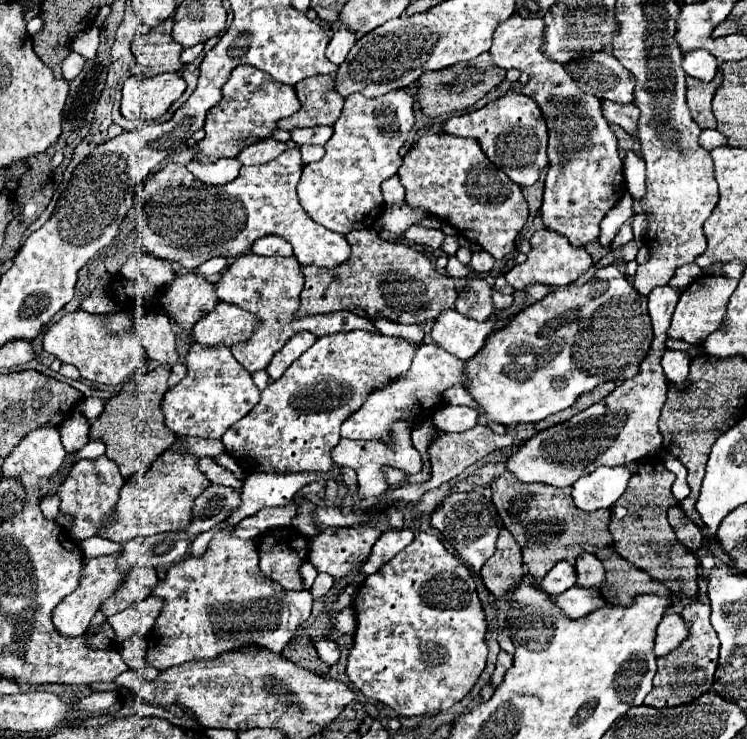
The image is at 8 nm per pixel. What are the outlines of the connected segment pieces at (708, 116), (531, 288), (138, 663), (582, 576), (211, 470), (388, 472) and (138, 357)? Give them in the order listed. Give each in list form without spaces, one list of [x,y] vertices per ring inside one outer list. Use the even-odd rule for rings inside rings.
[[[718,71],[718,75],[712,81],[698,81],[694,77],[686,77],[686,85],[688,85],[688,107],[692,113],[692,119],[702,127],[702,129],[716,129],[716,119],[712,115],[712,97],[716,93],[716,89],[722,83],[722,73]]]
[[[528,285],[526,287],[526,293],[528,293],[528,305],[530,303],[536,303],[536,301],[540,301],[542,297],[546,297],[550,291],[548,291],[548,287],[546,285]]]
[[[140,635],[130,637],[128,641],[120,643],[120,655],[122,659],[128,663],[128,667],[132,667],[134,671],[142,673],[148,665],[146,665],[146,649],[148,649],[148,641]]]
[[[582,553],[576,559],[576,587],[584,587],[584,589],[600,589],[604,585],[604,567],[600,563],[600,559],[592,553]]]
[[[204,457],[204,459],[200,459],[198,465],[200,465],[200,471],[210,479],[210,483],[218,483],[218,485],[226,485],[226,487],[230,485],[236,489],[242,487],[242,481],[238,481],[238,477],[232,471],[218,465],[214,461],[214,457]]]
[[[384,467],[384,479],[386,479],[388,487],[396,489],[396,487],[400,487],[400,485],[406,483],[408,475],[404,475],[404,471],[400,471],[396,467]]]
[[[86,311],[68,313],[58,323],[54,323],[44,335],[44,349],[58,357],[62,363],[78,367],[82,379],[104,385],[122,383],[146,361],[146,349],[140,343],[136,331],[126,335],[110,335],[108,331],[104,331],[98,315],[90,315]]]

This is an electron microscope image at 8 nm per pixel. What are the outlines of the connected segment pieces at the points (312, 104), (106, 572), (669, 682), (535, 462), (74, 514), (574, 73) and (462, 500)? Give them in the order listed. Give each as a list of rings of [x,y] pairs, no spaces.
[[[328,75],[308,77],[294,85],[298,101],[302,103],[300,111],[282,119],[278,129],[292,131],[296,127],[316,127],[316,125],[334,125],[340,117],[344,97],[334,89],[334,79]]]
[[[114,553],[114,555],[106,555],[106,557],[96,557],[90,561],[84,559],[84,571],[82,571],[78,589],[74,593],[70,593],[68,597],[64,597],[52,613],[52,621],[60,635],[74,635],[74,637],[84,635],[88,629],[88,621],[94,617],[94,613],[100,609],[100,605],[120,587],[120,583],[124,581],[124,575],[116,569],[116,557],[118,555]]]
[[[700,601],[686,603],[682,609],[682,619],[688,623],[688,639],[684,639],[684,643],[676,647],[676,651],[670,651],[668,655],[658,659],[658,671],[654,675],[654,689],[650,691],[648,699],[644,699],[644,705],[652,705],[652,707],[682,705],[682,703],[698,699],[702,693],[712,689],[720,643],[718,643],[716,631],[710,625],[708,605]]]
[[[656,287],[648,295],[648,311],[654,327],[654,341],[648,357],[640,365],[640,373],[618,385],[606,399],[574,415],[570,421],[554,425],[534,435],[526,445],[508,459],[508,469],[524,483],[548,483],[554,487],[568,487],[582,475],[592,473],[596,467],[624,465],[638,461],[650,451],[658,451],[662,435],[658,431],[660,409],[666,401],[666,375],[660,367],[662,353],[666,349],[666,329],[672,319],[672,311],[680,299],[680,293],[672,287]]]
[[[100,457],[94,461],[82,459],[72,467],[68,479],[58,487],[58,497],[60,497],[60,513],[70,517],[68,531],[74,539],[82,541],[100,535],[104,527],[114,523],[114,507],[118,503],[118,493],[122,485],[124,477],[120,475],[116,463],[112,463],[108,457]]]
[[[598,51],[590,57],[570,61],[568,75],[582,91],[598,99],[608,99],[620,105],[634,103],[636,79],[632,79],[632,73],[614,55]]]
[[[470,491],[470,493],[452,493],[440,509],[432,513],[432,525],[444,535],[444,539],[454,547],[460,559],[478,575],[482,569],[482,563],[486,563],[494,555],[496,539],[498,539],[498,515],[496,507],[490,499],[486,499],[482,493]]]

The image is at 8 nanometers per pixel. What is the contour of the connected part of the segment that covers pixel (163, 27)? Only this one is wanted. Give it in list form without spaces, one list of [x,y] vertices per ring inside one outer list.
[[[166,19],[146,35],[136,35],[132,53],[136,55],[136,63],[142,75],[154,77],[158,73],[176,73],[182,69],[184,63],[180,61],[180,53],[184,47],[172,39],[172,25],[174,21]]]

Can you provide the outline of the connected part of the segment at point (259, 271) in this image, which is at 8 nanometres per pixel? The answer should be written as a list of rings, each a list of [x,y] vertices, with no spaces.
[[[254,253],[238,255],[234,263],[228,267],[228,271],[222,275],[222,279],[216,283],[216,295],[220,301],[226,303],[236,303],[238,307],[252,311],[258,319],[260,325],[252,333],[252,337],[246,343],[240,343],[232,347],[232,353],[236,361],[248,371],[254,373],[258,369],[266,369],[270,363],[272,355],[280,351],[280,347],[298,331],[312,331],[316,337],[340,333],[340,331],[354,331],[354,329],[366,329],[366,331],[376,331],[370,319],[364,319],[356,313],[350,311],[336,311],[328,315],[308,315],[308,317],[298,317],[298,301],[300,301],[300,291],[304,287],[304,275],[298,259],[294,255],[290,257],[260,257]]]

